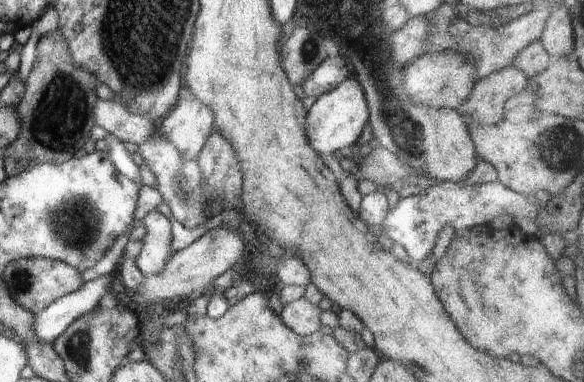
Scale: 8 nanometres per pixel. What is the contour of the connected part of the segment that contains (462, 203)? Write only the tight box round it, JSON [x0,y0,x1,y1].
[368,182,535,267]

